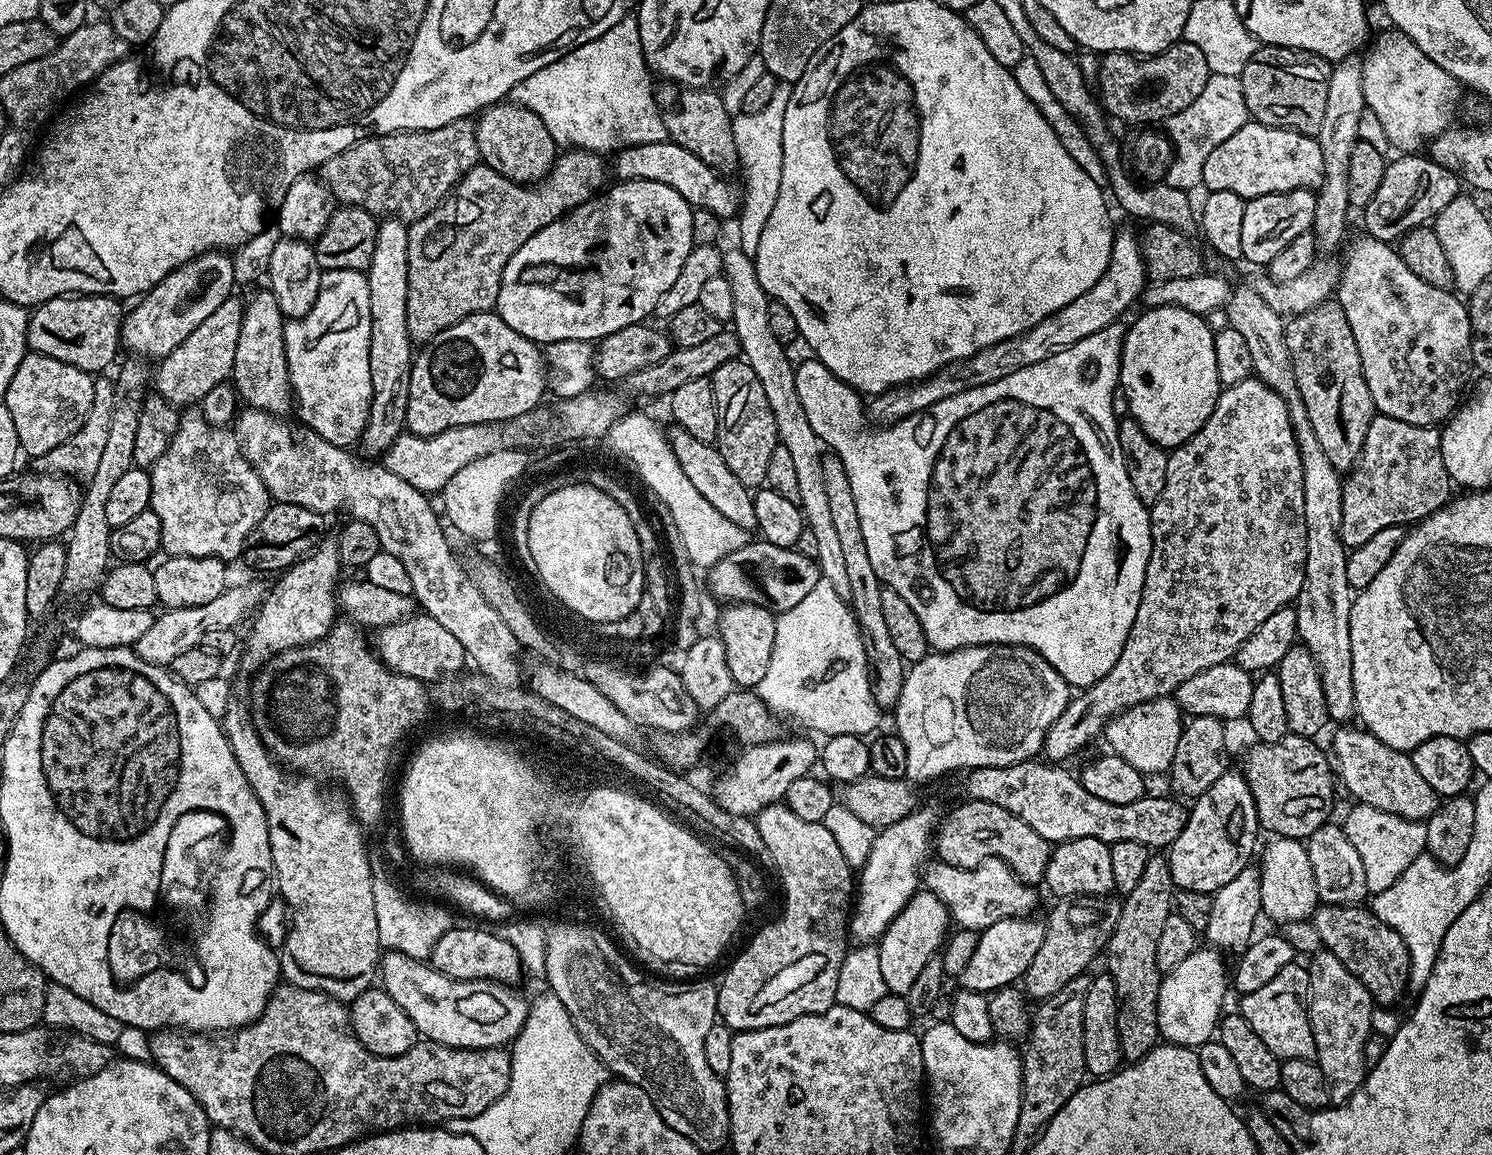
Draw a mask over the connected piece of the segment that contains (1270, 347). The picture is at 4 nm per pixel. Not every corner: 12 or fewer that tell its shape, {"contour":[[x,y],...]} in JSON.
{"contour":[[1255,290],[1226,305],[1255,379],[1286,402],[1306,506],[1297,629],[1329,717],[1356,710],[1340,540],[1342,474],[1306,414],[1285,317]]}

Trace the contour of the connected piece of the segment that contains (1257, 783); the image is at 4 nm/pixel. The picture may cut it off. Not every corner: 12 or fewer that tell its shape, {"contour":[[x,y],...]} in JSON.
{"contour":[[1289,733],[1249,760],[1259,829],[1305,839],[1334,802],[1313,737]]}

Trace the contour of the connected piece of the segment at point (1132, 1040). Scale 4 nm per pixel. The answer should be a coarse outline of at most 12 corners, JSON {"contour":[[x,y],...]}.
{"contour":[[1149,855],[1106,941],[1121,1057],[1161,1039],[1158,938],[1174,912],[1163,855]]}

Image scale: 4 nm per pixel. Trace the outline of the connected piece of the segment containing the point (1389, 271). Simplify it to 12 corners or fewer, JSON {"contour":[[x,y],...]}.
{"contour":[[1360,234],[1334,296],[1373,409],[1443,425],[1474,372],[1467,303]]}

